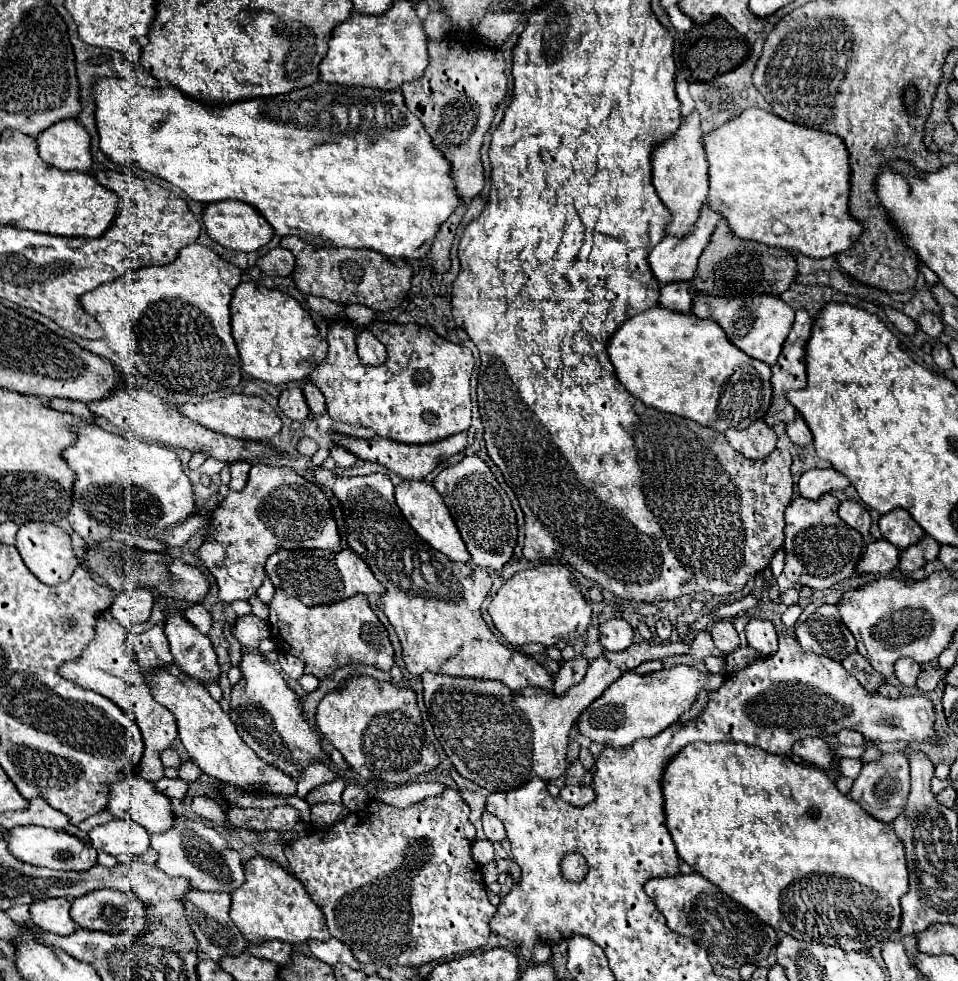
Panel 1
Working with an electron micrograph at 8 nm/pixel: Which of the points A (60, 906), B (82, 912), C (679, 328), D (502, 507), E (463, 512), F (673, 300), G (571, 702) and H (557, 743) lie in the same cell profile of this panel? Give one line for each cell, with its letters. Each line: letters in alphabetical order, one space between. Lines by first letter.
A
B
C
D E
F
G H

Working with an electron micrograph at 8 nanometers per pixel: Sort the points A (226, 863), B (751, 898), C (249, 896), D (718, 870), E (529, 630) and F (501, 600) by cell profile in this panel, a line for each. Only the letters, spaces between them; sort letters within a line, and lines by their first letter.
A
B D
C
E F

